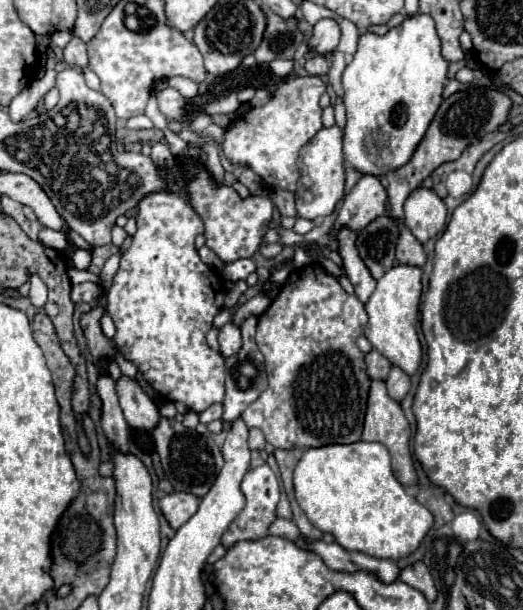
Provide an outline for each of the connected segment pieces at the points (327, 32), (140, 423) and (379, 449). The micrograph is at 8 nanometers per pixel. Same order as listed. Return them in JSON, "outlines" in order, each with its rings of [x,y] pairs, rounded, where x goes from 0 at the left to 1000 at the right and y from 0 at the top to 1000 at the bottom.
{"outlines":[[[[620,30],[612,36],[600,39],[597,46],[597,59],[589,62],[589,79],[604,89],[627,89],[635,82],[642,82],[650,66],[650,43],[642,33],[635,30]]],[[[233,616],[222,626],[222,639],[226,639],[229,669],[237,675],[241,692],[252,702],[291,708],[294,698],[302,698],[302,692],[306,692],[306,679],[302,679],[298,662],[275,646],[268,630],[260,623]]],[[[719,725],[589,734],[562,767],[562,803],[589,852],[608,869],[631,872],[665,905],[765,918],[788,908],[826,866],[822,836],[776,810],[750,777],[738,731]]]]}

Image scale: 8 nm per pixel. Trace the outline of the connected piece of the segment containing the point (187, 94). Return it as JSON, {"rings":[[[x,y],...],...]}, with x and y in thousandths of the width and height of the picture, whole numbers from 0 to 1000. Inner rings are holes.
{"rings":[[[344,125],[325,128],[321,141],[337,144],[352,161],[371,161],[379,154],[379,138],[367,134],[367,131],[359,131],[359,128],[344,128]]]}

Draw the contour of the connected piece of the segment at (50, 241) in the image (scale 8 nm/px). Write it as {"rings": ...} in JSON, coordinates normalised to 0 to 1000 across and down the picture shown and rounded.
{"rings":[[[96,374],[76,377],[76,397],[92,407],[130,407],[130,390],[122,380],[103,380]]]}

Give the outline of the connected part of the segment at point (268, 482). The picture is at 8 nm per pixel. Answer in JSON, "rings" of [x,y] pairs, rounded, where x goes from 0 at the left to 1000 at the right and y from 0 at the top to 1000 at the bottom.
{"rings":[[[501,761],[486,770],[474,770],[463,787],[463,807],[470,813],[470,830],[455,843],[455,849],[440,859],[432,875],[424,879],[424,895],[436,902],[459,885],[501,885],[512,879],[516,859],[528,852],[528,826],[535,816],[535,797],[528,787],[528,777],[516,770],[512,761]]]}

